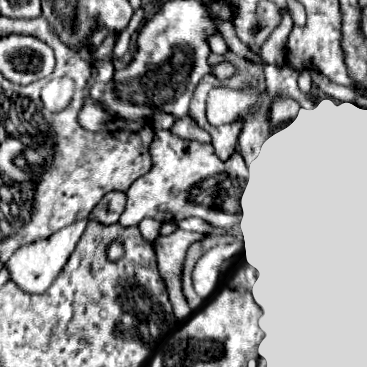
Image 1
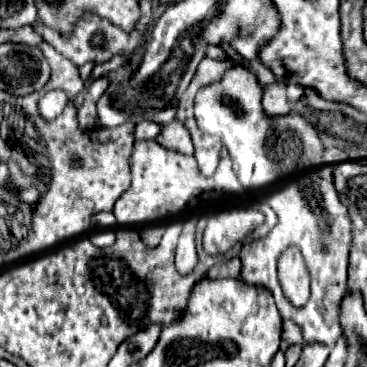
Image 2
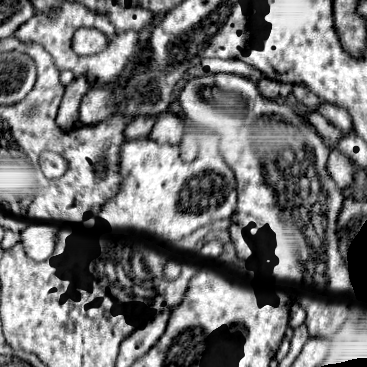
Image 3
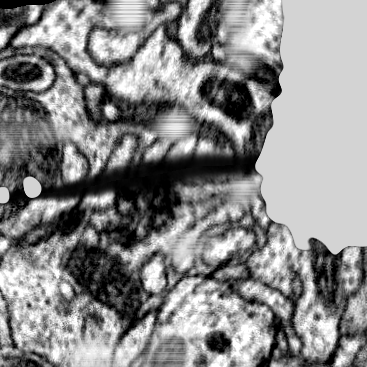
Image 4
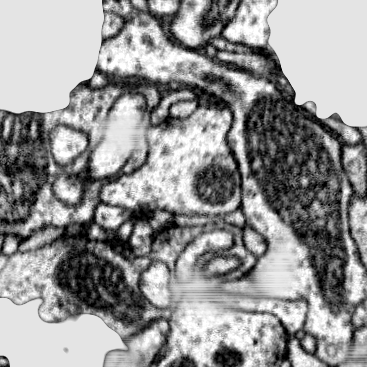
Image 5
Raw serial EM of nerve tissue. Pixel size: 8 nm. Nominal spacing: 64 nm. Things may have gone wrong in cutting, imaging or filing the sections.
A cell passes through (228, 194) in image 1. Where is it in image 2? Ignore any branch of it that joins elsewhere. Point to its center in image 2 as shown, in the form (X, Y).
(171, 199)

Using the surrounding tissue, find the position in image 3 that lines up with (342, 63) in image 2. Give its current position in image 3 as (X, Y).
(330, 47)

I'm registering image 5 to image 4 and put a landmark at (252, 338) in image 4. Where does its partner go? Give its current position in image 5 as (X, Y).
(264, 349)

